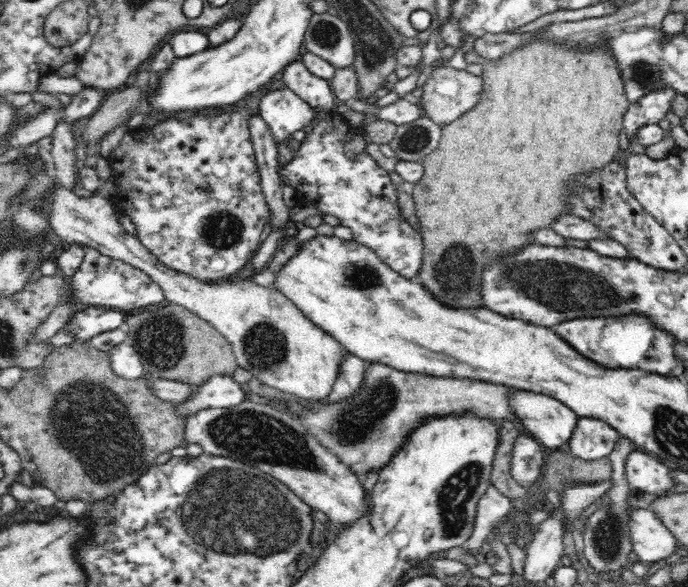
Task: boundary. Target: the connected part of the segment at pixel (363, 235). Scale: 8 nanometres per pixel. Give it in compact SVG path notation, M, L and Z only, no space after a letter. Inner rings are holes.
M336 111L321 112L314 130L305 136L297 150L291 152L290 160L283 162L281 169L278 168L281 185L290 186L296 193L296 199L305 206L316 208L317 212L325 216L337 218L338 225L351 229L353 239L374 251L374 254L394 272L406 278L416 278L424 262L421 234L400 215L398 193L390 181L389 173L376 164L374 158L364 151L364 146L363 135L358 128L349 125L342 115Z

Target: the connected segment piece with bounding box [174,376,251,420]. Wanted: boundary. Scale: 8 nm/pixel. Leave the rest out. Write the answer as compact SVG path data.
M212 376L204 384L195 386L188 400L174 403L174 413L188 420L201 411L233 408L250 397L245 387L236 383L232 376Z

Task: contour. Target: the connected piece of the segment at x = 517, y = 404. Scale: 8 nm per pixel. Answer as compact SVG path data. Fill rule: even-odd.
M509 387L509 390L508 407L512 409L516 419L524 426L525 433L547 448L564 449L570 436L572 436L572 432L574 432L574 428L576 428L579 417L570 411L570 408L550 396L538 395L534 392L513 389L512 387Z

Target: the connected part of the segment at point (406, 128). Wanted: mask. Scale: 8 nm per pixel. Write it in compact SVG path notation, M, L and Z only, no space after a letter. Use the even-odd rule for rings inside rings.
M422 116L398 125L389 146L400 161L423 161L438 146L441 127L428 117Z

